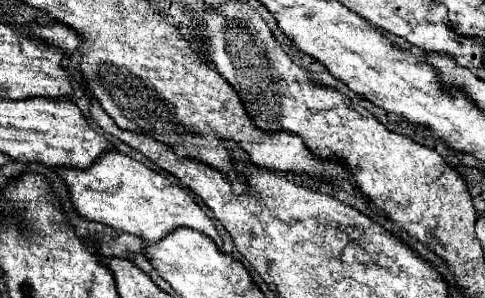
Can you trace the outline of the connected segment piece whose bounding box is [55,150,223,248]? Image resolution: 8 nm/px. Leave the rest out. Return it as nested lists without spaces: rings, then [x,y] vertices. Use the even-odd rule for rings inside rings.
[[[107,150],[89,168],[55,168],[69,190],[69,200],[77,214],[85,220],[95,220],[107,224],[115,230],[139,236],[147,242],[157,242],[167,236],[173,228],[187,226],[199,230],[215,240],[221,248],[221,236],[215,230],[211,218],[201,210],[201,206],[177,184],[167,182],[165,174],[153,172],[145,164],[121,154],[117,150]]]

